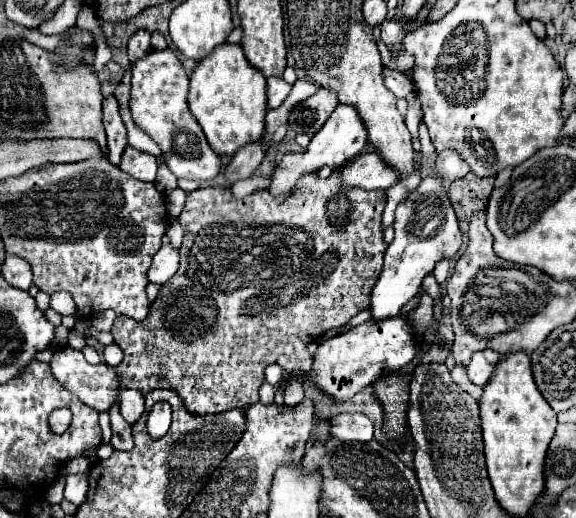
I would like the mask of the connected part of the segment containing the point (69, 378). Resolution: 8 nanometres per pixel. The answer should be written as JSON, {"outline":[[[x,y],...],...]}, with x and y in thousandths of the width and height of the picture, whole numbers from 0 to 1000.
{"outline":[[[111,668],[111,672],[101,672],[87,695],[87,710],[90,710],[90,722],[94,730],[122,757],[128,757],[132,764],[139,764],[142,776],[149,776],[153,784],[167,788],[170,795],[188,795],[201,768],[205,768],[205,753],[208,753],[208,730],[201,722],[201,714],[194,707],[184,707],[184,703],[153,703],[146,695],[146,683],[139,676],[128,676],[122,668]]]}

